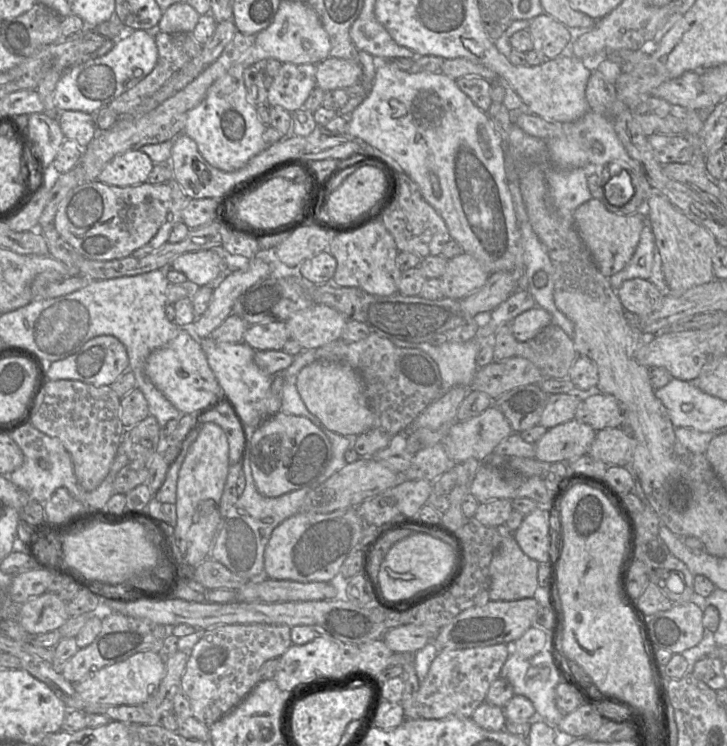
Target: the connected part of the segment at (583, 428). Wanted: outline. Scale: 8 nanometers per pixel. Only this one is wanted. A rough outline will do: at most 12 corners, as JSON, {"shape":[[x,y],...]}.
{"shape":[[576,419],[535,444],[545,465],[588,454],[597,431]]}

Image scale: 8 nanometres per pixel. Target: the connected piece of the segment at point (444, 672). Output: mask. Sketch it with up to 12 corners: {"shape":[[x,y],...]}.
{"shape":[[511,645],[440,650],[415,717],[471,718]]}

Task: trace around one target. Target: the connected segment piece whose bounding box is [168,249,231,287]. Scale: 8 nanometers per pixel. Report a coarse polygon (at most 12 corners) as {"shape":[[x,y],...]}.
{"shape":[[213,249],[181,254],[168,268],[199,287],[226,272]]}

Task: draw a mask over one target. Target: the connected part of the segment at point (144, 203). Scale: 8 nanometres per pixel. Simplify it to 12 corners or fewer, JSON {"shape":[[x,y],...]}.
{"shape":[[168,183],[69,191],[53,224],[84,258],[146,245],[170,207]]}

